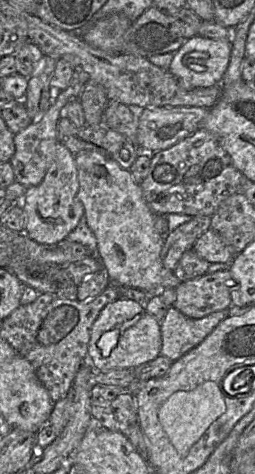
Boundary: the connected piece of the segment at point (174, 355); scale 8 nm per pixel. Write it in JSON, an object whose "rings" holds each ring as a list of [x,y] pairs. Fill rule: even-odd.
{"rings":[[[174,306],[169,307],[160,323],[161,355],[173,362],[178,360],[199,345],[228,316],[228,309],[224,309],[193,319],[183,315]]]}

